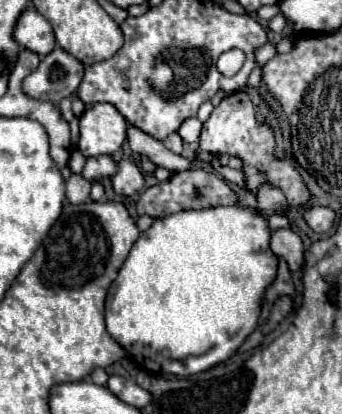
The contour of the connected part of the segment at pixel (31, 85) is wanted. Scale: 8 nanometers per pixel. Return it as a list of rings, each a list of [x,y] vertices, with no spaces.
[[[57,46],[23,80],[23,92],[35,100],[59,102],[77,92],[83,78],[83,64]]]

